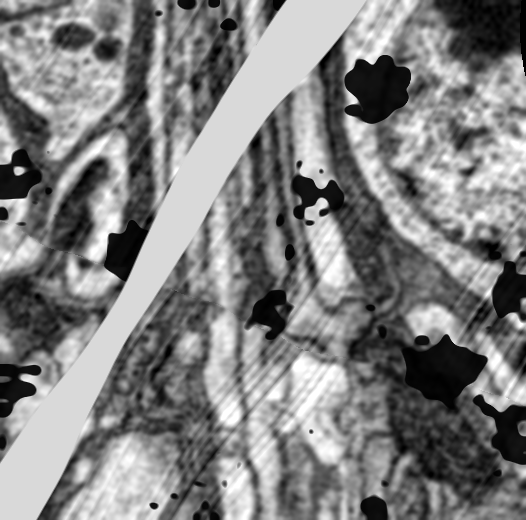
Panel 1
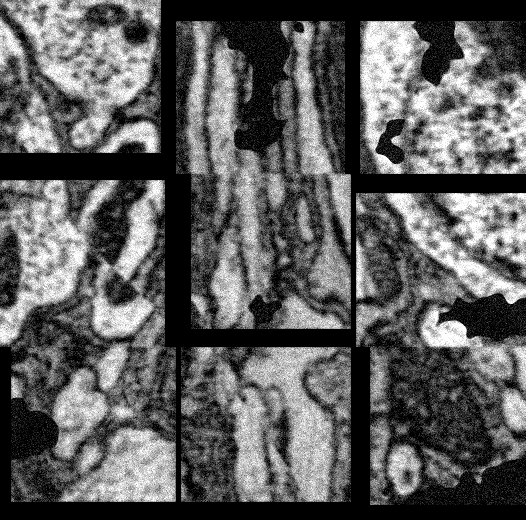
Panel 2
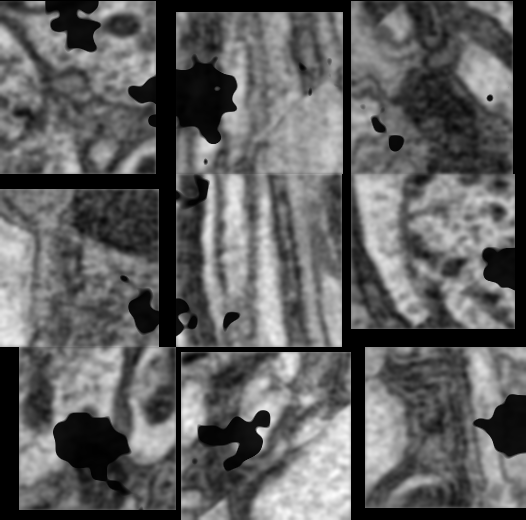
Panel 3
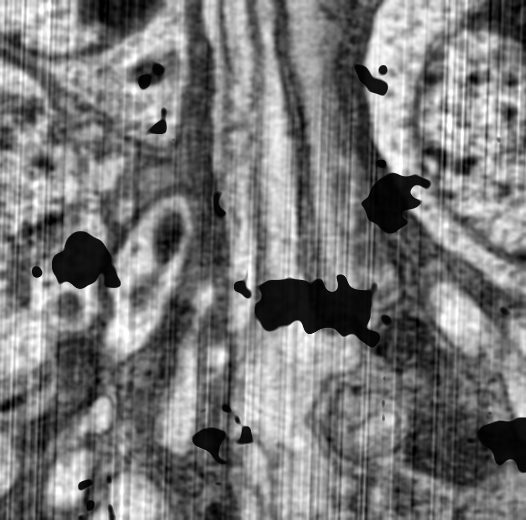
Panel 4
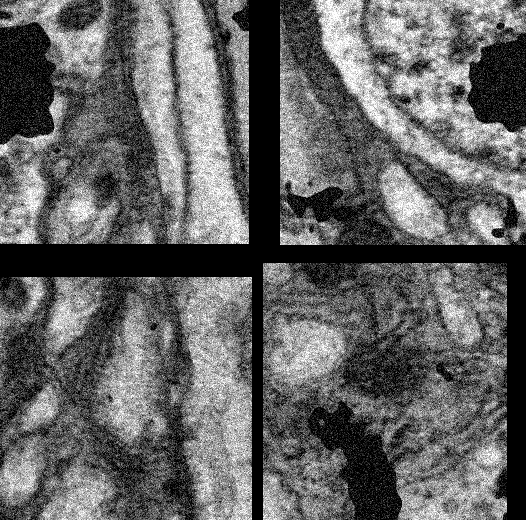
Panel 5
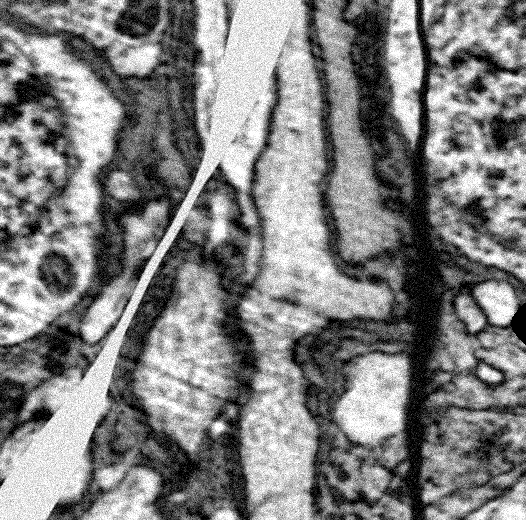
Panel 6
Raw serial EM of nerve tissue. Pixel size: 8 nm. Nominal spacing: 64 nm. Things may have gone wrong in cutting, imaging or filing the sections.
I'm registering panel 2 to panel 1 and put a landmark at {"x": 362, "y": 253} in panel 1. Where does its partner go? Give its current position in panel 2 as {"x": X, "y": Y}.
{"x": 382, "y": 267}

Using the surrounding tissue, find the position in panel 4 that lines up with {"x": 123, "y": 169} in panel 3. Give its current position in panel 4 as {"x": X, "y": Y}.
{"x": 143, "y": 220}

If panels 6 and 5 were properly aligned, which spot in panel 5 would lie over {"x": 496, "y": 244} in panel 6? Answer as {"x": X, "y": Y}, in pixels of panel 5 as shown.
{"x": 470, "y": 159}

